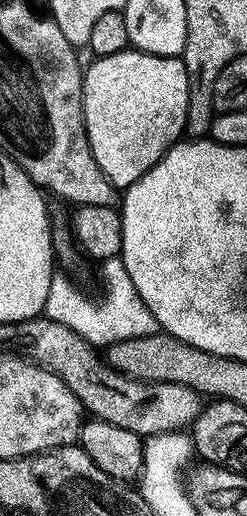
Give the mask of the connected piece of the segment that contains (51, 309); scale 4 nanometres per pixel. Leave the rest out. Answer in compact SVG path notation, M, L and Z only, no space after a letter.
M121 255L101 261L100 268L106 275L106 293L99 300L93 300L88 293L81 292L68 277L56 274L50 279L44 315L52 322L68 326L85 340L91 339L90 328L106 328L110 338L118 337L123 340L147 335L148 330L155 327L155 322L144 302L136 294L132 278L128 278Z

